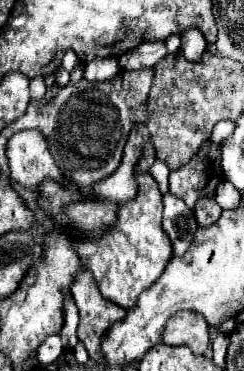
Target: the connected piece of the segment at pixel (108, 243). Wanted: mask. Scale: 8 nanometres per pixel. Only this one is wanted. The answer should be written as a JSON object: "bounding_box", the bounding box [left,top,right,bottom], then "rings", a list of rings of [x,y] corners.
{"bounding_box":[74,144,172,310],"rings":[[[146,144],[144,154],[136,166],[136,178],[140,186],[138,196],[120,208],[118,224],[112,228],[114,238],[80,238],[74,242],[84,266],[92,270],[102,296],[126,310],[136,304],[138,294],[142,294],[156,282],[156,278],[162,276],[168,260],[172,258],[172,242],[162,228],[162,196],[158,182],[150,174],[154,160],[154,148],[152,144]]]}

